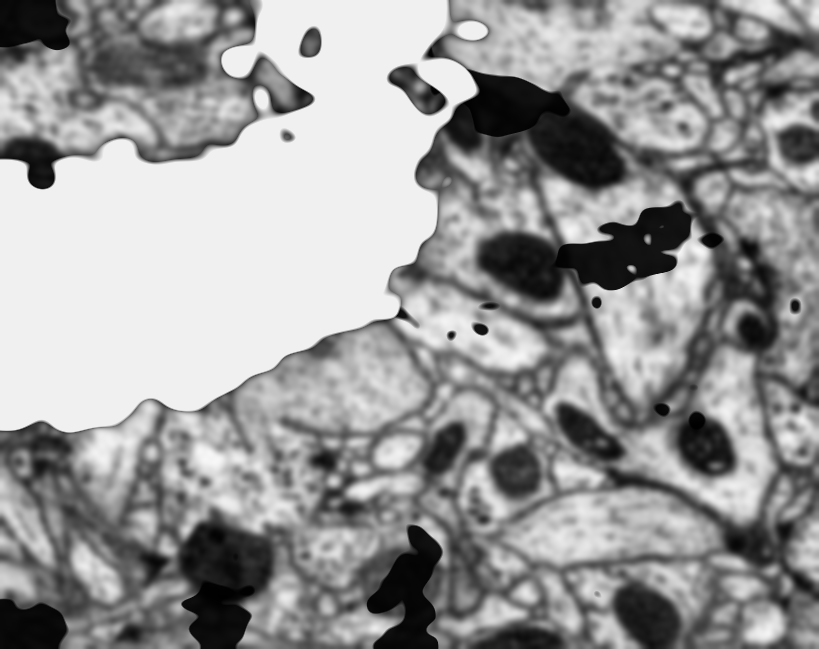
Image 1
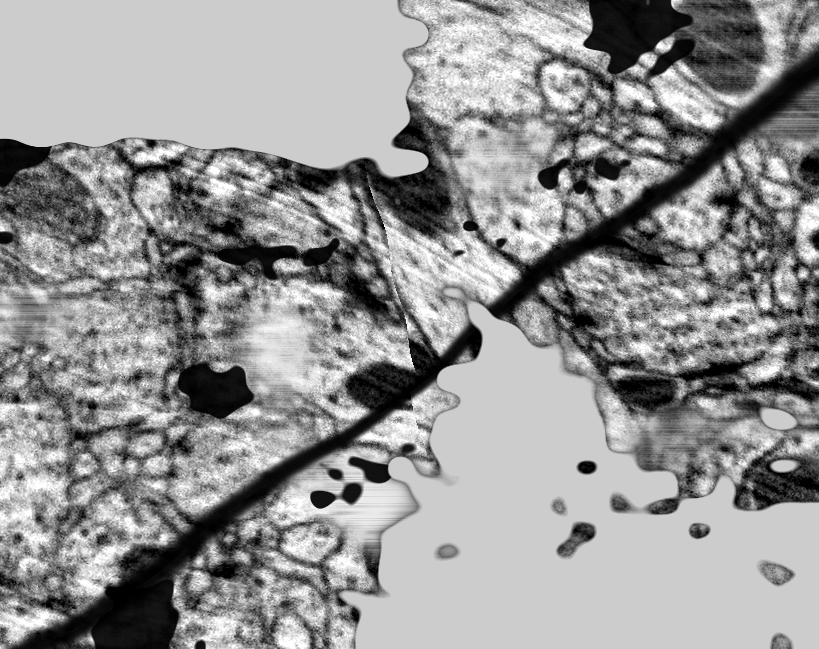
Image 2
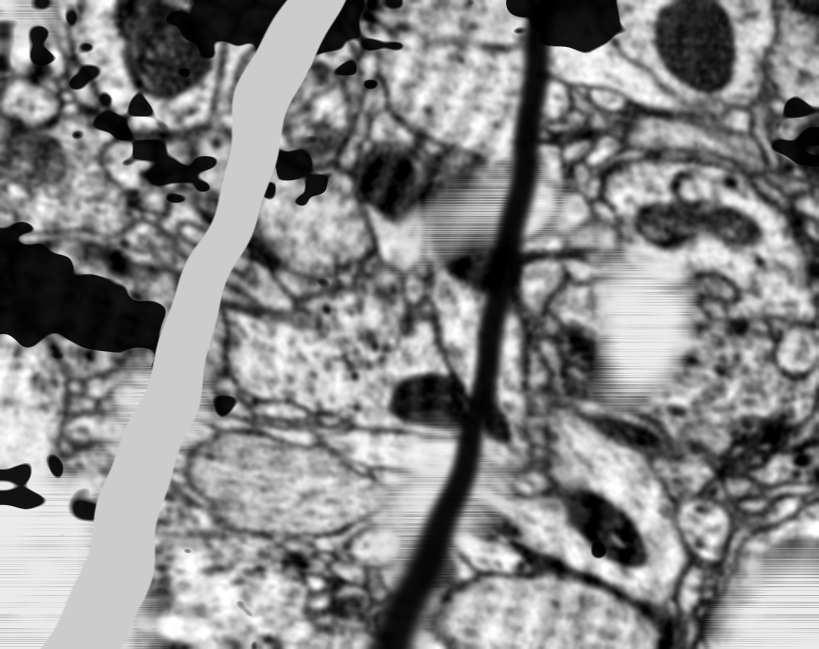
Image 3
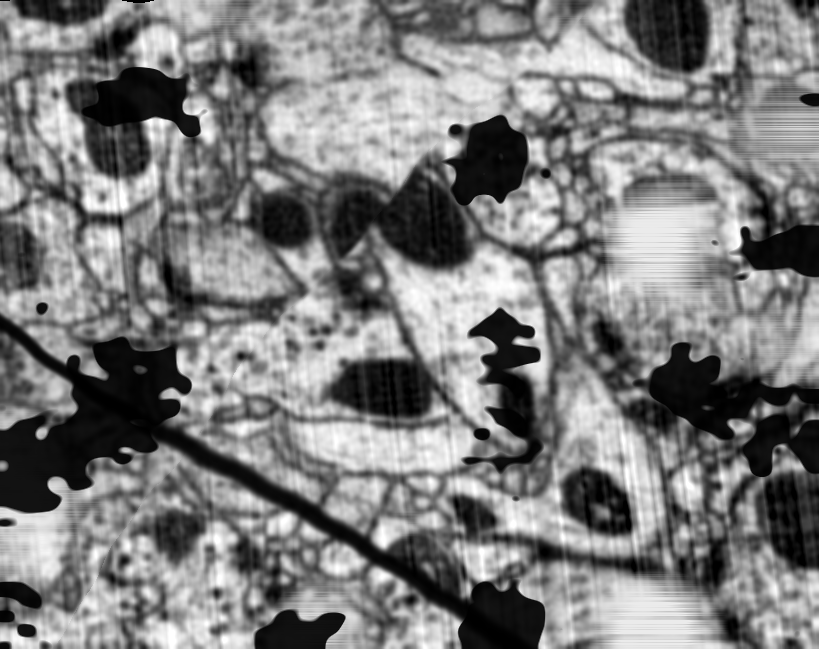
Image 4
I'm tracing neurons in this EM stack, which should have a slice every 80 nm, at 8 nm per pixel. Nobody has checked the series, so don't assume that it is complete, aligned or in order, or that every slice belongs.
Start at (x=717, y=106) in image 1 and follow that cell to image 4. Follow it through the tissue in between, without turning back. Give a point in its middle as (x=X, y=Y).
(x=536, y=149)

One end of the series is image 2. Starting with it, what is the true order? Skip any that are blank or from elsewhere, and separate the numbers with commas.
2, 4, 3, 1

